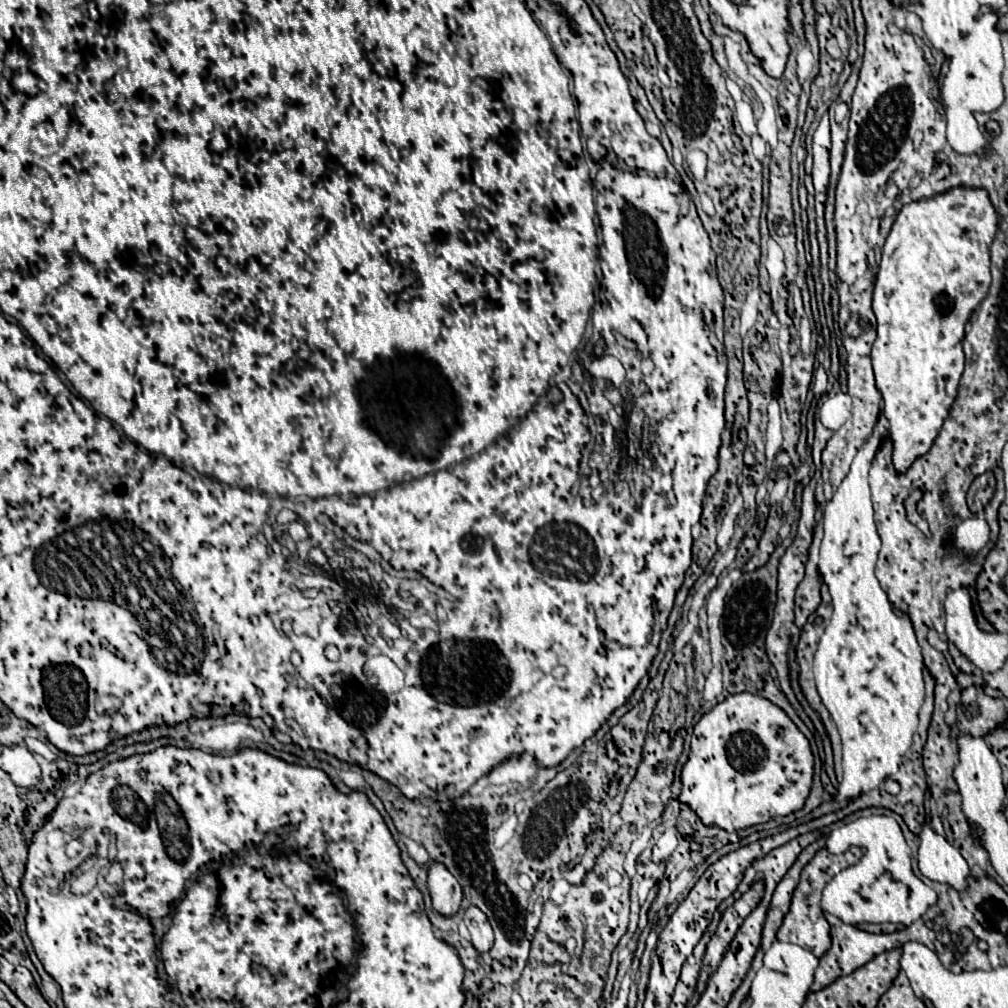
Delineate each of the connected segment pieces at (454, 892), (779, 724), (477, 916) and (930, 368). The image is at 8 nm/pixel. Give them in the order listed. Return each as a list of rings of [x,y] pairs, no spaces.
[[[443,862],[429,864],[429,892],[433,900],[433,908],[439,914],[455,914],[461,904],[461,886],[457,878],[447,870]]]
[[[741,692],[727,696],[695,724],[689,760],[681,770],[679,802],[687,804],[705,826],[719,826],[727,832],[763,824],[775,816],[787,816],[803,808],[813,780],[813,754],[807,738],[791,718],[767,698]]]
[[[469,906],[463,918],[469,934],[471,934],[471,942],[479,952],[487,952],[493,946],[493,930],[491,924],[487,920],[487,916],[477,908],[477,906]]]
[[[955,188],[931,200],[905,204],[883,246],[875,276],[873,312],[877,316],[877,340],[871,350],[877,390],[883,396],[883,412],[889,420],[893,442],[893,466],[905,474],[911,464],[925,456],[957,398],[959,380],[965,368],[963,336],[965,324],[975,308],[987,298],[991,286],[989,246],[997,234],[997,214],[985,196],[975,188]]]

